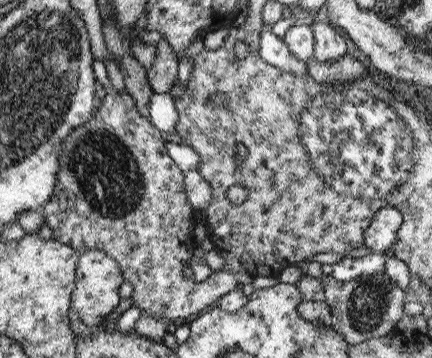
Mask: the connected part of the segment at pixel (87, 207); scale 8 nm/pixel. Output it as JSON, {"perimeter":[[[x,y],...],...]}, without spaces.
{"perimeter":[[[108,91],[102,103],[92,109],[90,119],[63,138],[59,156],[53,194],[42,206],[45,224],[50,227],[53,239],[70,246],[76,255],[98,250],[112,258],[123,280],[132,286],[132,306],[139,308],[141,314],[161,316],[171,324],[178,318],[201,313],[234,289],[235,284],[224,282],[208,284],[206,292],[204,284],[184,282],[182,268],[191,258],[196,243],[188,234],[193,223],[190,221],[193,206],[184,194],[183,172],[169,157],[159,130],[138,113],[126,91]]]}

